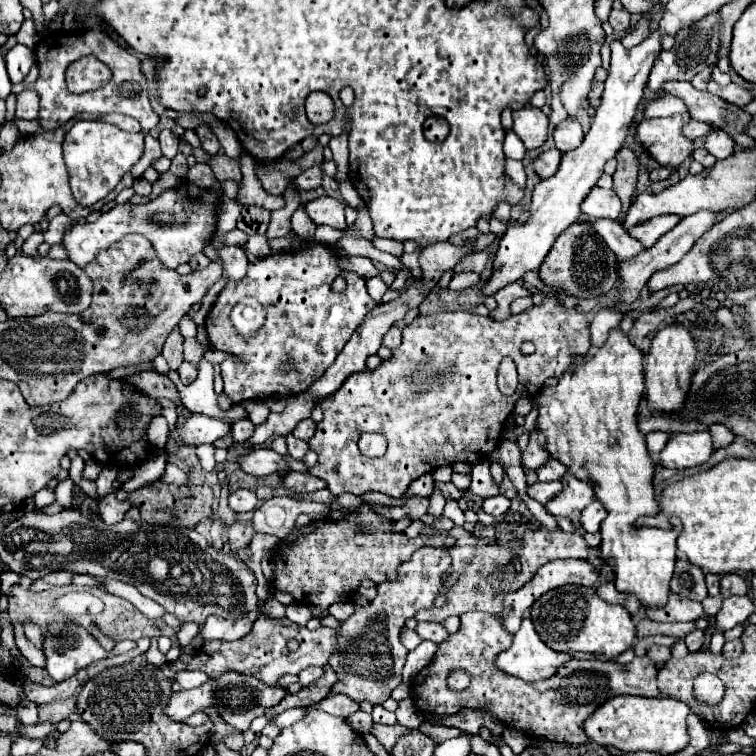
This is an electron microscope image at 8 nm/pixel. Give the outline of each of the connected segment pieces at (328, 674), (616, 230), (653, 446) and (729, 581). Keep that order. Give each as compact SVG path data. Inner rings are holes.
M324 667L324 675L316 683L304 687L302 691L298 691L294 695L286 695L276 707L272 707L270 711L266 711L266 717L272 719L272 717L276 717L278 713L282 713L286 709L308 707L308 705L318 703L318 701L322 701L322 699L328 697L328 693L332 691L334 683L336 683L336 671L332 671L330 667Z
M582 213L578 221L584 221L584 219L596 229L596 233L600 233L600 237L602 237L602 239L606 241L606 245L614 251L614 255L616 255L618 261L634 259L636 255L640 255L640 253L646 251L644 245L642 245L638 239L630 237L630 235L622 229L622 223L620 223L620 221L612 221L612 219L592 219L592 217L588 217L588 215Z
M662 431L650 432L646 435L646 445L649 453L659 453L669 439L667 433Z
M736 573L722 575L722 579L720 579L720 593L722 593L722 597L746 595L748 593L748 583L740 575L736 575Z

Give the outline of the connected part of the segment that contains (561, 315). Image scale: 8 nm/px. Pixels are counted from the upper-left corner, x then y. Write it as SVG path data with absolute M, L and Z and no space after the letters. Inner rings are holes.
M546 299L542 305L534 305L524 313L512 315L504 321L494 321L490 317L480 317L476 313L436 313L420 315L402 331L402 345L392 351L394 357L382 361L374 371L366 369L362 373L350 375L330 399L320 403L324 419L318 423L314 437L308 441L310 449L318 453L316 467L310 469L314 477L328 483L328 491L338 497L342 493L362 495L366 491L380 491L390 497L400 497L410 481L424 473L432 473L436 467L452 463L478 463L492 455L504 433L504 423L514 411L514 403L520 397L534 397L540 393L542 383L548 377L560 377L574 355L584 355L590 347L588 317L578 309L568 309L558 305L554 299ZM524 341L538 343L534 355L522 355L520 347ZM504 357L512 357L520 383L514 395L502 395L496 387L496 371ZM364 433L380 433L388 441L388 449L382 457L362 457L358 451L358 439Z

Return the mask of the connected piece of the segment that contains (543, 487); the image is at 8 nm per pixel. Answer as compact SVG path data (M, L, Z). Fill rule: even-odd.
M552 481L552 483L534 483L528 487L528 497L536 499L538 503L548 503L562 491L562 481Z

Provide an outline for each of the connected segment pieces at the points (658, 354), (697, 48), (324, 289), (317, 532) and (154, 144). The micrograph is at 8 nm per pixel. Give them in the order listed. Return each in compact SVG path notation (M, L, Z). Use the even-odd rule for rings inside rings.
M672 323L654 335L652 347L644 363L644 387L650 409L656 409L660 413L672 413L680 409L688 393L694 363L696 363L696 341L684 325Z
M712 13L708 17L704 17L702 21L694 23L692 27L682 29L676 35L676 45L672 51L662 51L654 63L650 81L648 81L648 89L654 95L662 93L662 83L666 81L692 81L694 75L698 75L704 67L712 65L716 61L716 53L718 53L718 13Z
M306 241L304 247L300 251L296 251L296 253L282 251L282 253L276 253L276 255L262 257L258 263L250 263L246 277L238 285L232 285L232 287L228 285L218 295L214 307L210 309L210 313L206 317L206 333L208 333L208 341L210 341L210 345L214 349L220 349L220 351L230 355L230 359L226 359L220 365L220 369L222 369L222 379L224 379L224 393L234 403L246 401L246 399L292 397L292 395L298 395L298 393L306 391L334 363L336 355L342 351L344 343L350 339L350 335L362 323L366 313L370 313L378 305L368 295L366 281L358 273L354 273L354 271L340 269L338 261L340 259L336 257L336 253L328 245ZM340 275L346 279L348 287L346 287L344 293L332 293L330 285ZM246 295L256 297L264 305L264 309L266 309L266 323L264 323L264 327L254 337L250 337L248 341L240 341L242 337L236 335L236 331L232 329L228 315L230 315L230 307L234 303L238 303ZM290 359L292 359L294 367L290 371L284 371L282 365L286 361L290 361Z
M368 503L360 505L356 513L350 513L336 523L330 519L320 519L306 527L294 527L280 541L276 551L272 587L276 591L290 593L296 603L328 609L338 599L350 599L360 587L362 579L370 579L374 583L396 579L398 565L408 561L420 547L450 549L456 545L456 539L448 533L418 535L410 539L406 533L396 533L392 527L394 521L374 511Z
M146 135L144 155L142 155L142 159L132 167L130 177L132 177L132 179L140 179L142 173L144 173L148 167L152 167L152 163L154 163L156 159L160 159L160 157L162 157L162 151L160 151L160 143L158 143L158 139L152 137L152 135Z

